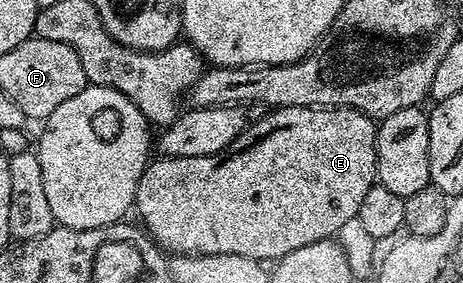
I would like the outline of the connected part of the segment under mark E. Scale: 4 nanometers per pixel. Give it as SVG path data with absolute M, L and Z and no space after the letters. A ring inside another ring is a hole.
M277 108L264 114L256 124L249 125L231 143L231 147L227 151L220 152L217 156L198 156L197 158L163 156L162 158L152 159L141 174L141 182L137 186L134 207L137 212L139 208L139 216L143 219L141 222L146 231L168 253L198 254L200 256L212 256L217 253L237 254L250 260L274 262L293 250L301 250L301 246L309 246L313 242L332 239L341 230L341 226L345 226L345 222L358 217L365 194L369 194L371 187L377 183L375 170L376 135L376 121L365 113L358 112L356 108Z

